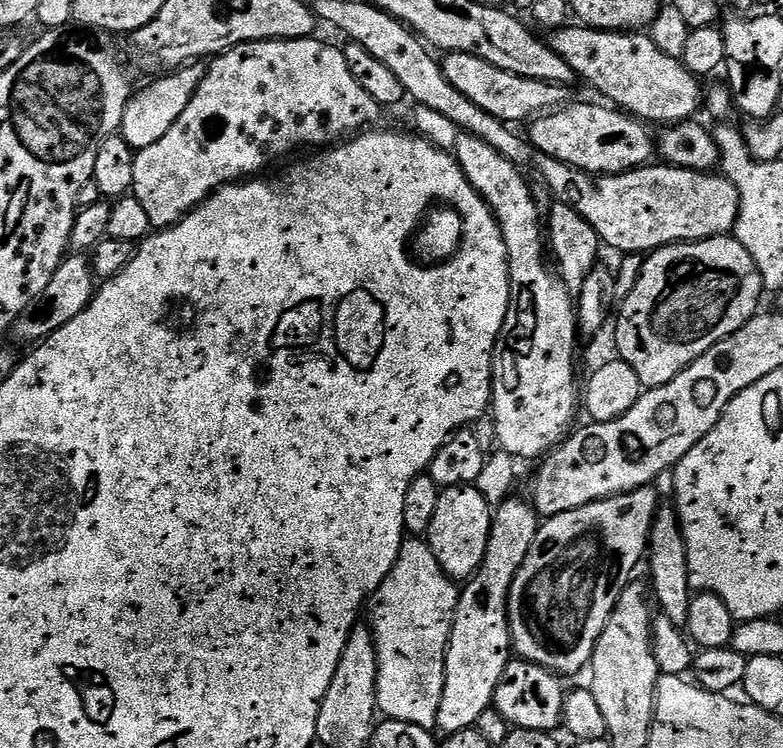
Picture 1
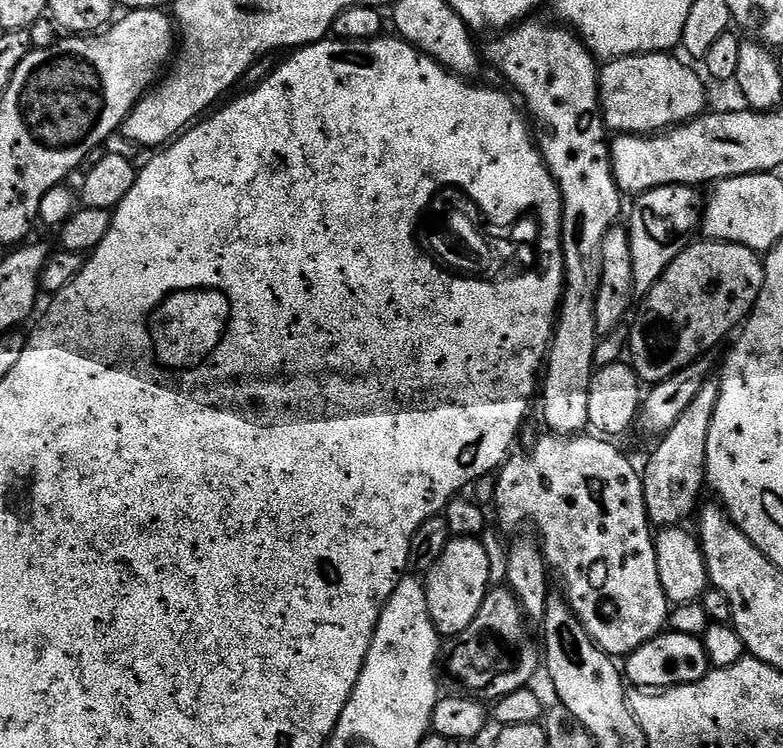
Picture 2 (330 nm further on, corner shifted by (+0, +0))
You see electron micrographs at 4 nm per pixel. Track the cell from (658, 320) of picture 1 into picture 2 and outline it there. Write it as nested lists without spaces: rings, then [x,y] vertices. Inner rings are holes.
[[[693,242],[684,249],[682,254],[678,254],[678,258],[674,258],[674,262],[664,271],[662,278],[652,287],[651,290],[643,297],[644,305],[640,308],[640,313],[636,316],[636,321],[630,324],[630,335],[627,342],[627,347],[632,350],[632,357],[630,363],[636,369],[637,376],[645,385],[651,386],[662,382],[666,378],[670,378],[678,370],[682,370],[693,360],[697,359],[701,354],[708,354],[708,351],[731,330],[737,326],[743,325],[744,321],[748,319],[752,308],[756,305],[756,300],[760,296],[760,291],[764,285],[764,265],[761,257],[757,253],[751,252],[746,246],[738,246],[737,244],[726,244],[723,242]]]

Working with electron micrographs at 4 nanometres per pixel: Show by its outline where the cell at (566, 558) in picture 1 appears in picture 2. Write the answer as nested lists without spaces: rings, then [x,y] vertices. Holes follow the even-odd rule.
[[[507,586],[493,587],[478,610],[478,618],[466,626],[461,636],[455,637],[452,653],[448,656],[448,672],[459,691],[481,702],[501,700],[519,688],[527,688],[530,678],[542,666],[542,652],[528,637],[529,625],[520,608],[518,598]]]

